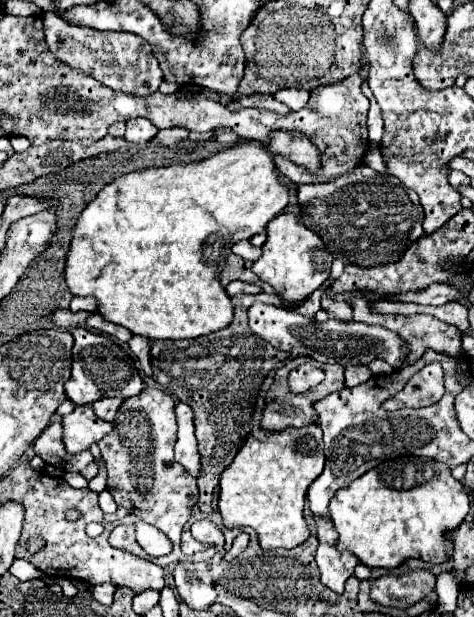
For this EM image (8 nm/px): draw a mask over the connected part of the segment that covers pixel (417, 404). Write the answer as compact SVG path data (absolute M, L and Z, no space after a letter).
M431 362L421 372L417 372L397 396L385 400L381 408L385 410L423 408L441 400L441 396L443 396L443 370L439 362Z

